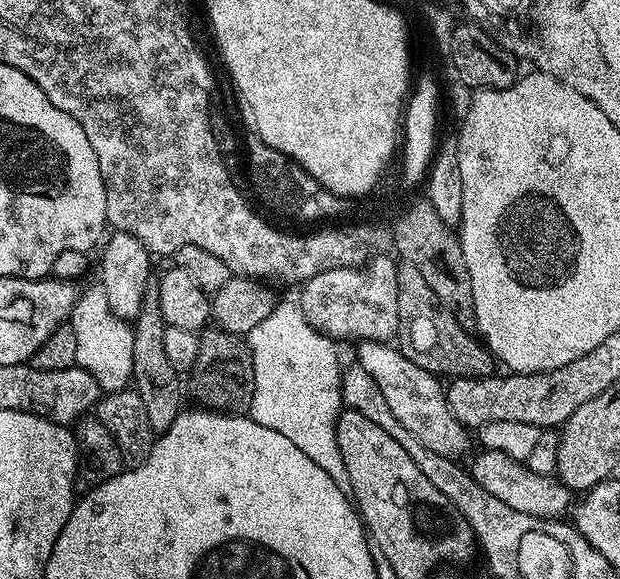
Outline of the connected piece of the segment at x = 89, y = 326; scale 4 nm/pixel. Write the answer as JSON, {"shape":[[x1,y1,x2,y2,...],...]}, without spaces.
{"shape":[[93,283,87,289,83,288,70,312,68,324,76,331,77,368,88,371,92,379,96,379,99,390,114,393,117,389,127,388,131,384,132,371,132,339,134,331,131,322,120,319,108,305,108,295,104,295,104,287]]}

